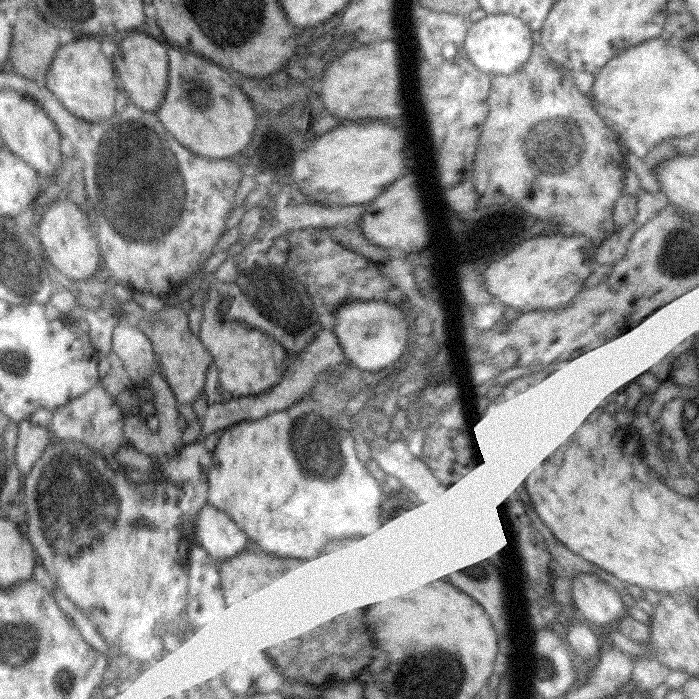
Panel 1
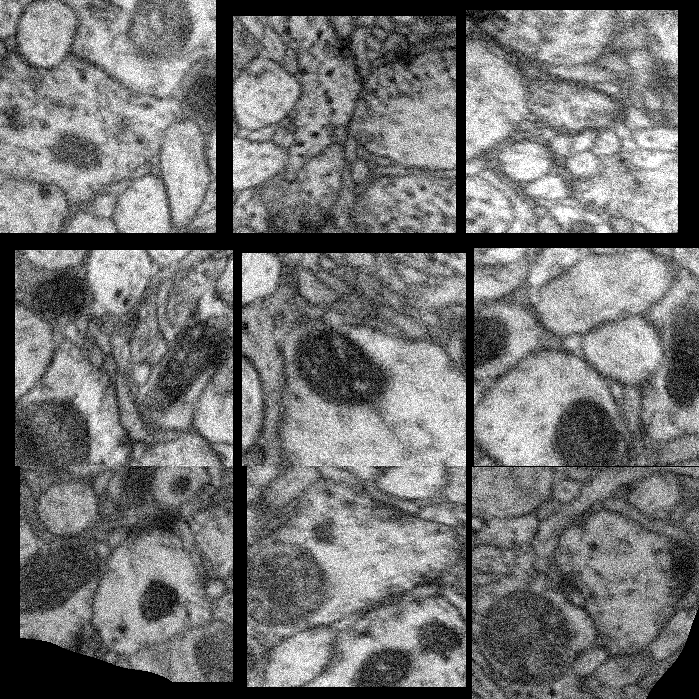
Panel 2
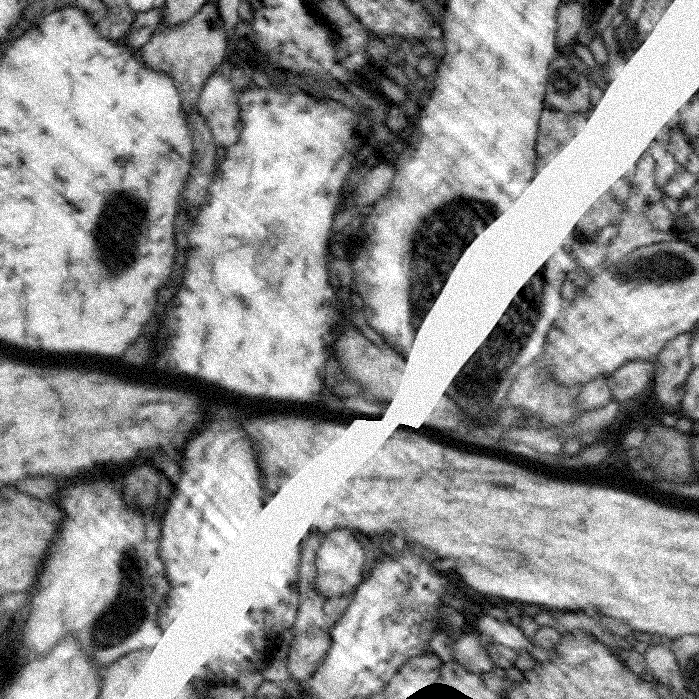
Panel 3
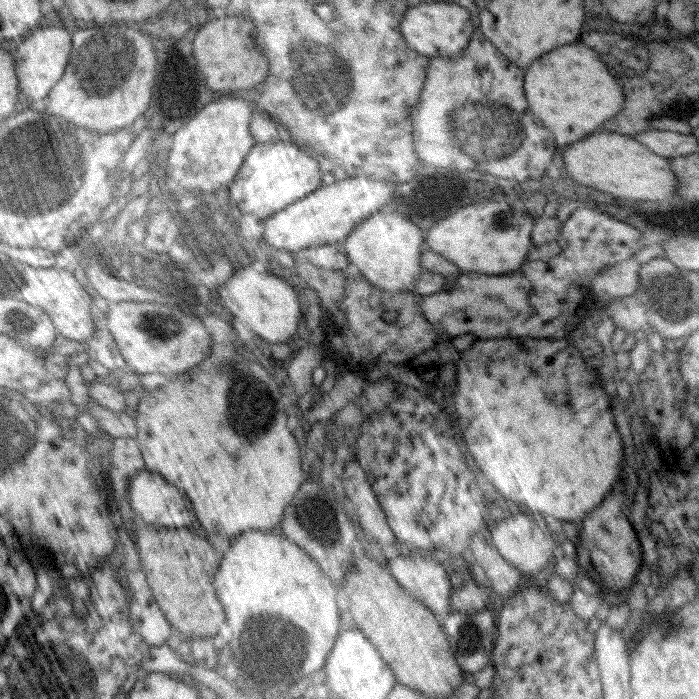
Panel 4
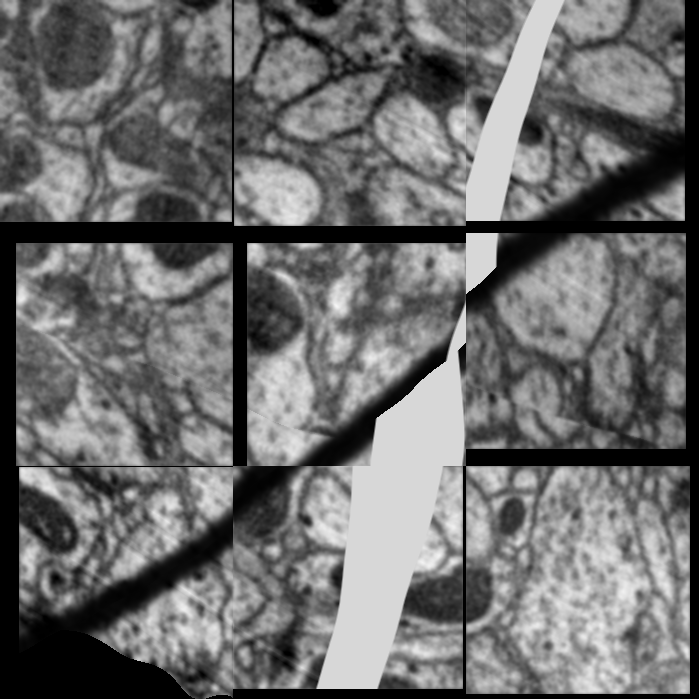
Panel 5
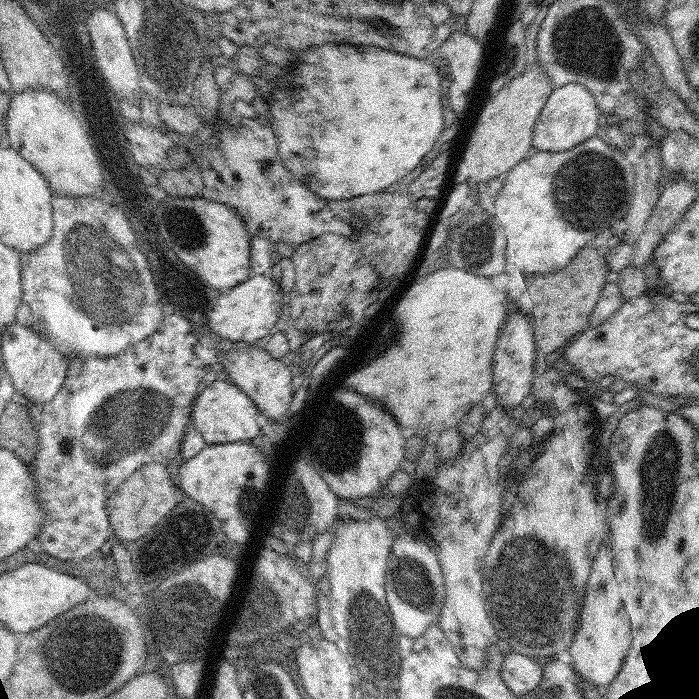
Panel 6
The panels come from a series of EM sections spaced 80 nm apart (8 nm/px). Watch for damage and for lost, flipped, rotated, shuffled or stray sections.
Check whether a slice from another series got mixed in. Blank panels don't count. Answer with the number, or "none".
3

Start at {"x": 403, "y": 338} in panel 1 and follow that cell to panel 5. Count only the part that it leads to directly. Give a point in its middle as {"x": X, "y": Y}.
{"x": 285, "y": 192}

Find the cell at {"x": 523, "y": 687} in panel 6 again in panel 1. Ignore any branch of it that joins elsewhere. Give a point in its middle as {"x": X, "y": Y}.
{"x": 32, "y": 442}

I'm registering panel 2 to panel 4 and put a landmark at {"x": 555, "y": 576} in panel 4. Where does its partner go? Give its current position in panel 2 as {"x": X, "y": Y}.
{"x": 564, "y": 152}

